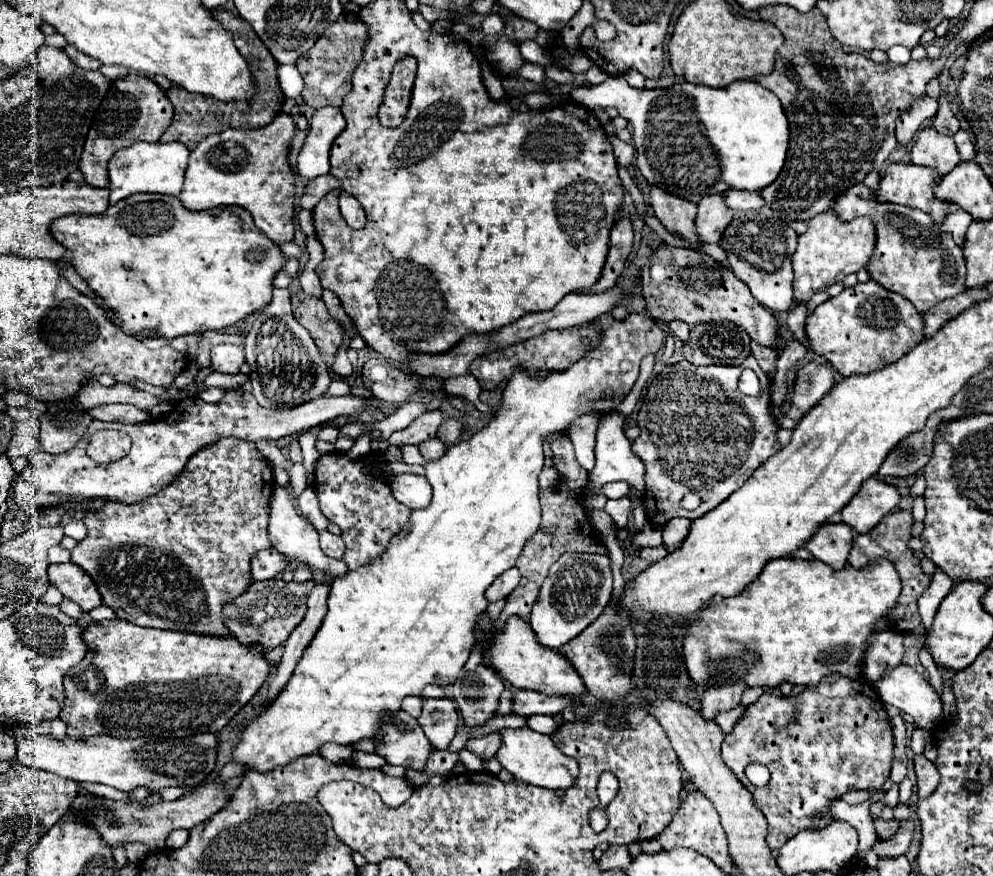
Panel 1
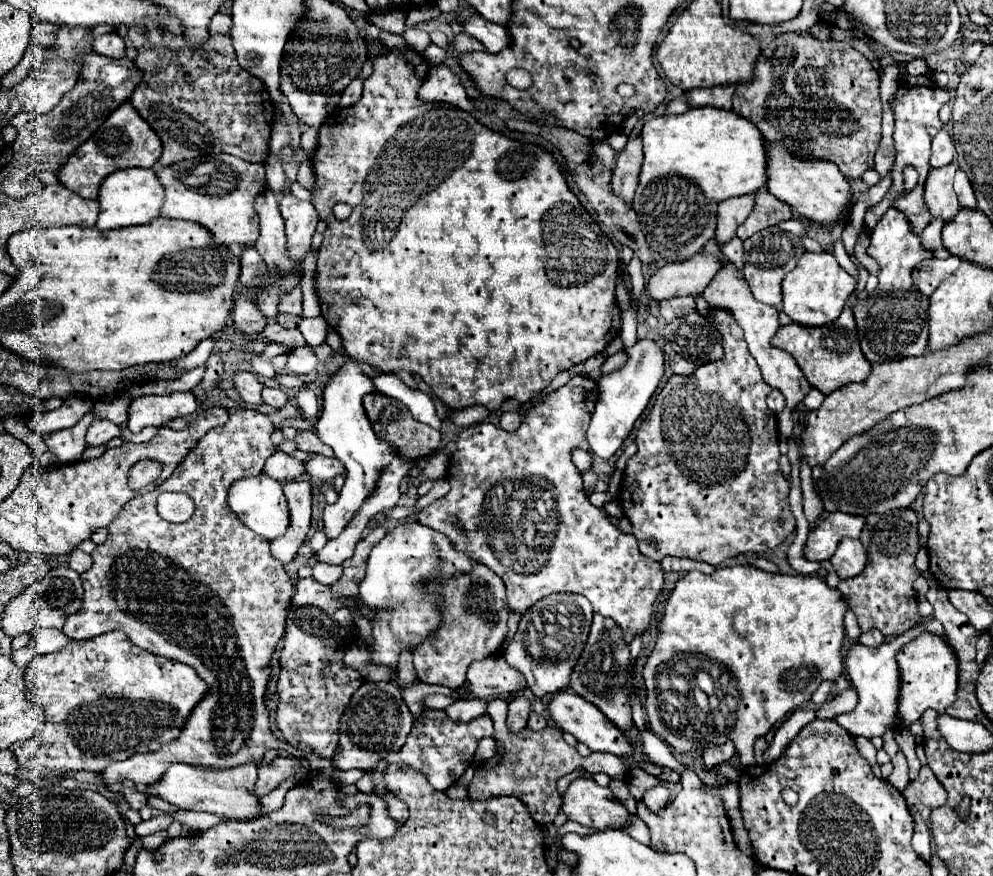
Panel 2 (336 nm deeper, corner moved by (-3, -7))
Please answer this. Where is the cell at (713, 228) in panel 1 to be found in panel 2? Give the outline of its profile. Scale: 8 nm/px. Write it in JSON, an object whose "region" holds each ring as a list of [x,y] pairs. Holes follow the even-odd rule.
{"region":[[[754,194],[728,198],[718,204],[718,228],[716,228],[716,240],[728,242],[736,236],[736,228],[750,216],[754,206]]]}

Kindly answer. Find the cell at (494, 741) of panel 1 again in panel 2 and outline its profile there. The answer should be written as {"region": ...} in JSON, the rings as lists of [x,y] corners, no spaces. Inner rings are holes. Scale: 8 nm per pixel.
{"region":[[[514,698],[510,704],[508,704],[508,728],[512,732],[520,732],[526,728],[526,720],[528,720],[528,714],[530,714],[530,700],[528,698]]]}

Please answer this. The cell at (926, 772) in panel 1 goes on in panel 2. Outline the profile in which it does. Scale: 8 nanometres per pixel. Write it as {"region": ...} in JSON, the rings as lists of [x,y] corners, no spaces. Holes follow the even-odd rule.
{"region":[[[922,766],[918,780],[914,780],[904,792],[906,804],[924,804],[930,808],[940,808],[946,804],[946,790],[940,786],[940,782],[936,782],[936,776],[932,774],[932,770],[928,770],[928,766]]]}

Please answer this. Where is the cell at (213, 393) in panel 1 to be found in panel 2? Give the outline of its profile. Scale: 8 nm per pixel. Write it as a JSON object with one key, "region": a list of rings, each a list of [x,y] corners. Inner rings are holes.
{"region":[[[264,388],[264,394],[262,396],[264,396],[264,402],[268,406],[276,408],[276,410],[284,408],[286,402],[288,402],[288,394],[284,390],[280,390],[280,388]]]}

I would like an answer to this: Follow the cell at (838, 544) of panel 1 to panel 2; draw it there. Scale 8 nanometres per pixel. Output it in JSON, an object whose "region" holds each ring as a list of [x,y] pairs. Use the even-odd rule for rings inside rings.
{"region":[[[842,538],[840,546],[836,550],[836,554],[832,556],[832,566],[836,570],[836,574],[844,580],[844,578],[854,578],[858,576],[864,566],[866,566],[866,548],[852,538]]]}

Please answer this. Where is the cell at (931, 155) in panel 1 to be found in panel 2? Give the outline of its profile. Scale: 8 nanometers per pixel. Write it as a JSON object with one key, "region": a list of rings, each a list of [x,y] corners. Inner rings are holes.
{"region":[[[952,162],[942,168],[932,168],[924,188],[924,200],[934,218],[950,222],[958,212],[960,204],[952,190],[954,172],[958,170],[958,162]]]}

